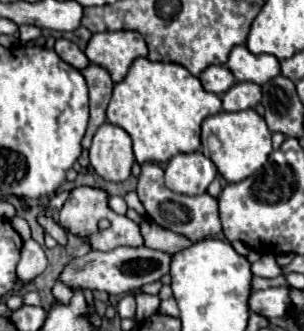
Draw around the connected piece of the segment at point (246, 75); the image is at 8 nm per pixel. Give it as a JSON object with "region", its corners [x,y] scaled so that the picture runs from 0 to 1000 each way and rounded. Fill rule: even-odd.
{"region":[[[773,139],[753,163],[747,205],[766,218],[780,248],[839,248],[865,260],[918,224],[918,181],[905,169],[839,169],[806,139]]]}

